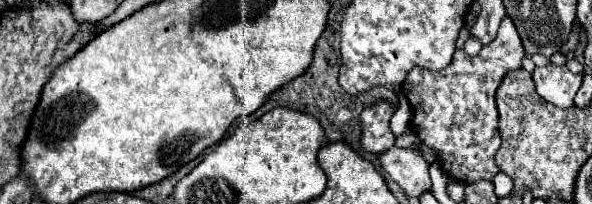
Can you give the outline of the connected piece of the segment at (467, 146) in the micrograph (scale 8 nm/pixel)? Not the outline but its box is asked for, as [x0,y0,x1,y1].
[403,16,525,184]

